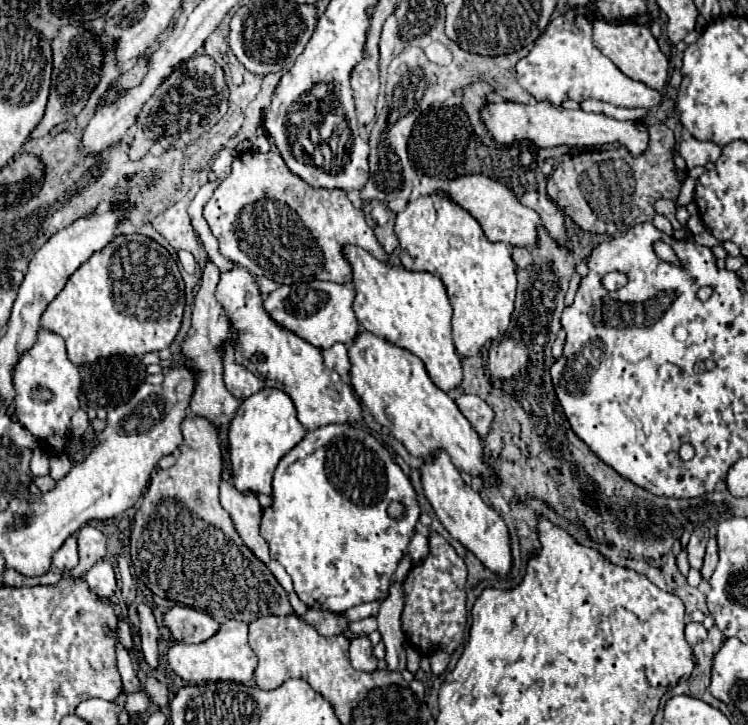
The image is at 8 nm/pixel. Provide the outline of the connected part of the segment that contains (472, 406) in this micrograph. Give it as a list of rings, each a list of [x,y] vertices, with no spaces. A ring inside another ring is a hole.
[[[461,394],[455,400],[455,404],[461,410],[461,414],[471,422],[473,430],[479,436],[485,436],[487,428],[493,422],[493,410],[487,406],[487,402],[483,402],[477,394]]]

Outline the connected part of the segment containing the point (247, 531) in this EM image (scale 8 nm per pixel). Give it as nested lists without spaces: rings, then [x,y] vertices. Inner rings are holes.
[[[229,446],[225,448],[223,458],[223,478],[221,478],[221,506],[229,512],[241,540],[253,554],[269,564],[269,546],[259,534],[259,520],[261,520],[261,506],[253,492],[241,492],[231,482],[231,462],[229,462]]]

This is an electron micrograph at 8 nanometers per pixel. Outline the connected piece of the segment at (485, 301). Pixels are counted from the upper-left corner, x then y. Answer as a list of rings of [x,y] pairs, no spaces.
[[[443,194],[421,196],[421,198],[409,202],[407,208],[397,214],[395,234],[401,244],[401,252],[399,252],[401,264],[407,270],[415,270],[415,272],[425,270],[443,280],[449,302],[453,306],[451,326],[453,326],[453,342],[455,342],[457,354],[461,354],[465,358],[475,356],[481,352],[481,348],[487,342],[505,336],[509,318],[513,312],[513,300],[515,300],[515,288],[517,288],[515,262],[511,260],[511,250],[507,244],[489,242],[485,238],[479,222],[469,212],[465,212],[463,208],[459,208],[451,200],[447,200]]]

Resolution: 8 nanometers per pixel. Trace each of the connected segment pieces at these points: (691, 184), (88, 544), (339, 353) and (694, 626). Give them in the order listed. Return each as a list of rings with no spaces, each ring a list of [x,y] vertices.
[[[687,176],[681,184],[680,194],[676,200],[677,206],[687,206],[689,202],[693,201],[695,185],[697,183],[697,179],[694,179],[690,176]]]
[[[87,524],[77,532],[77,540],[79,540],[79,566],[75,570],[67,572],[66,575],[83,578],[85,572],[95,562],[103,560],[103,556],[105,556],[105,536],[103,536],[101,530]]]
[[[337,342],[331,348],[321,350],[321,354],[323,354],[323,362],[325,362],[325,366],[329,370],[335,370],[339,376],[349,374],[351,364],[349,364],[349,356],[347,356],[347,346],[345,344]]]
[[[689,622],[685,626],[685,640],[689,644],[695,644],[695,642],[701,642],[707,638],[707,630],[703,624],[697,624],[697,622]]]

